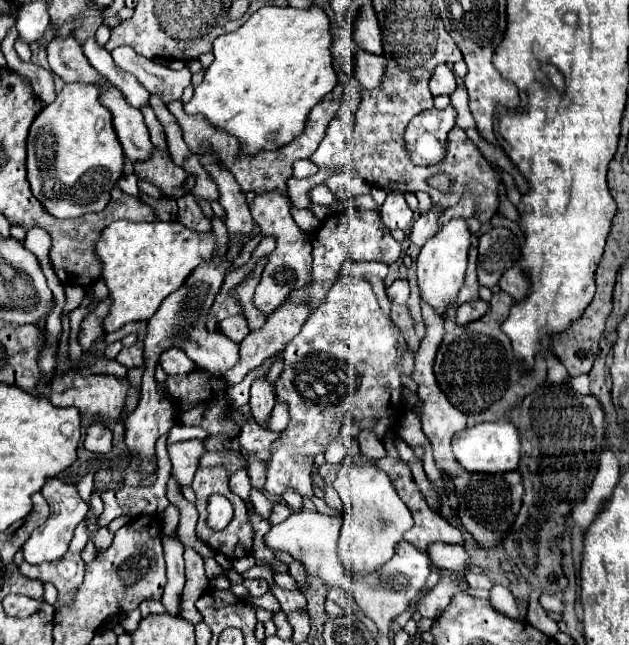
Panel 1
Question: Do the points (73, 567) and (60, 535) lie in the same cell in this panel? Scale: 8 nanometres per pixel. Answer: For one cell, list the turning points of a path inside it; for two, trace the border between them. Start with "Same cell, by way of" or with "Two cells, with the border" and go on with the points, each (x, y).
Two cells, with the border (25, 560), (28, 563), (39, 565), (45, 562), (57, 561), (58, 559), (61, 559), (67, 553), (75, 528), (82, 522), (82, 519), (89, 517)

